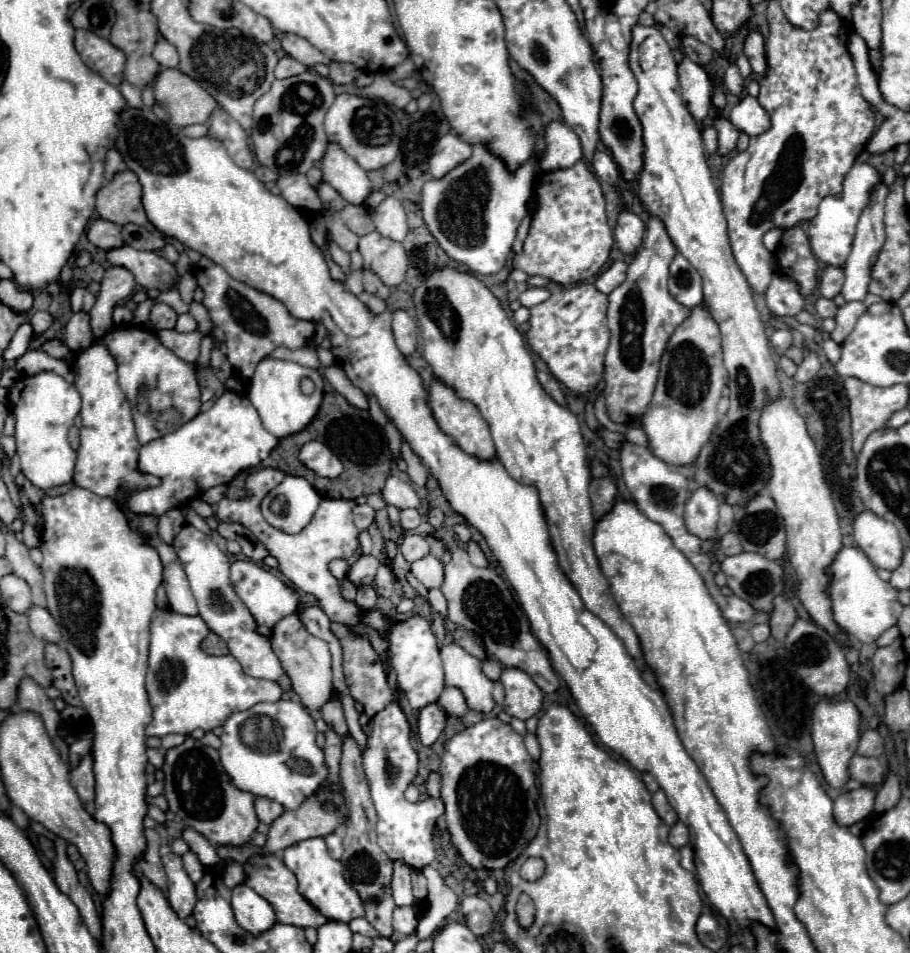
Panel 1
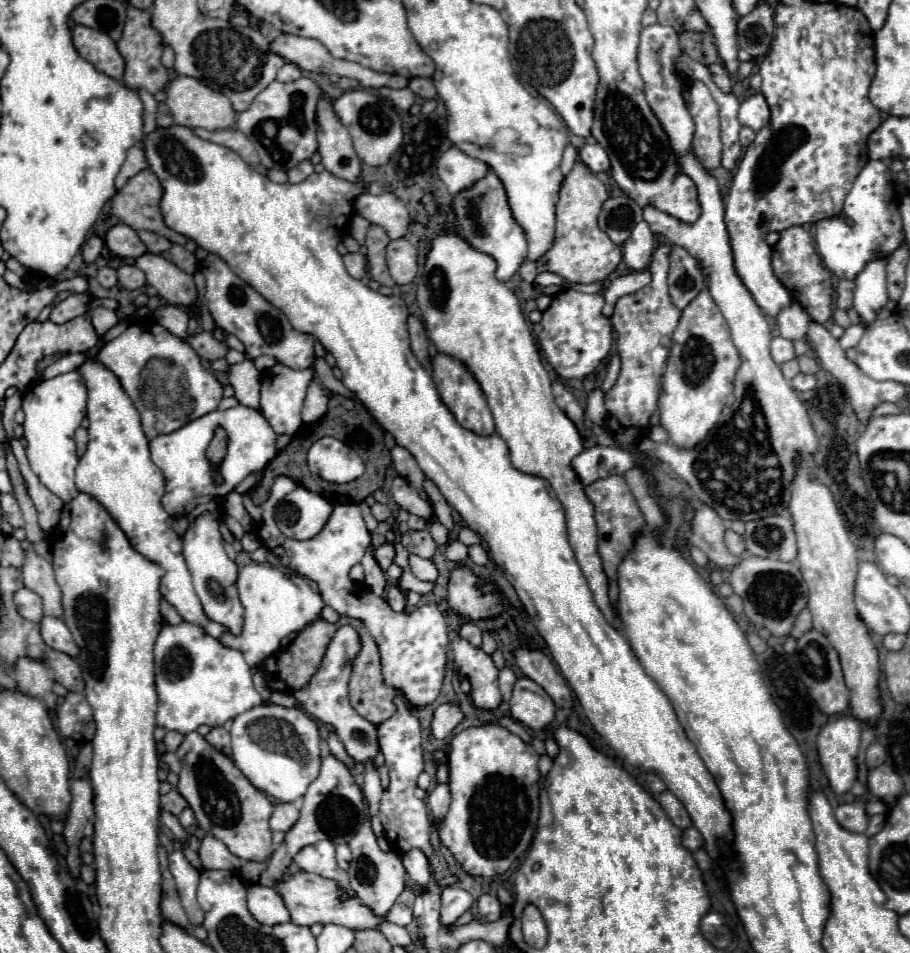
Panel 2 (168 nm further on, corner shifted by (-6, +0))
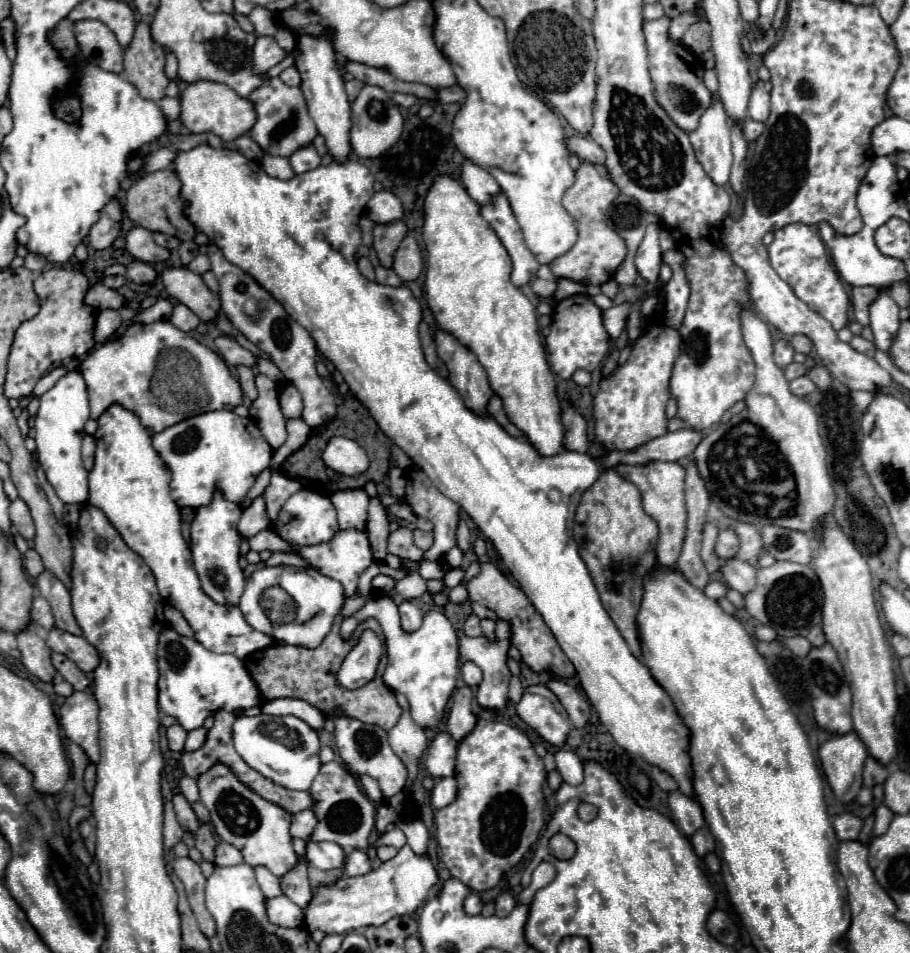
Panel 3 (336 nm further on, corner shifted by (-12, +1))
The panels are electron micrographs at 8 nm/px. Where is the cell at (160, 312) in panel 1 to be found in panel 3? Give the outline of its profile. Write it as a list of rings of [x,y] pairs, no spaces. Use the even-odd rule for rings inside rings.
[[[176,304],[172,310],[172,316],[170,316],[170,322],[184,332],[192,332],[200,324],[200,318],[196,314],[192,314],[192,310],[188,310],[184,304]]]

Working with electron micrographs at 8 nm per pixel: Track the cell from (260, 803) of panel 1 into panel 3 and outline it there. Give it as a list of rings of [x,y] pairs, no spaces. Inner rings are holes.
[[[302,810],[298,814],[292,814],[290,818],[290,834],[302,840],[308,840],[308,834],[312,834],[312,826],[316,826],[316,816],[312,810]]]

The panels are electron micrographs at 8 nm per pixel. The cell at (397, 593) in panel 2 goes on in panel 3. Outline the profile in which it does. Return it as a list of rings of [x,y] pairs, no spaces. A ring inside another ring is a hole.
[[[404,600],[400,604],[400,618],[402,618],[404,630],[408,630],[408,632],[418,630],[420,624],[422,624],[422,610],[416,606],[416,602]]]

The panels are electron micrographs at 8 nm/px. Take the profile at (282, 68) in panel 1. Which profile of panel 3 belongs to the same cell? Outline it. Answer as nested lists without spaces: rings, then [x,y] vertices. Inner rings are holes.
[[[290,66],[290,68],[282,70],[280,80],[282,80],[284,84],[288,84],[288,86],[300,86],[300,82],[302,82],[300,72],[298,72],[298,68],[296,68],[296,66]]]

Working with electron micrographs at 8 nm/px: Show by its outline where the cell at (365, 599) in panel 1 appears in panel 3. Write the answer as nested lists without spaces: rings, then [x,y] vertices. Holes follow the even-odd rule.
[[[372,498],[370,500],[366,530],[368,530],[368,538],[370,538],[374,560],[376,562],[384,562],[386,560],[386,554],[388,554],[386,552],[386,542],[388,542],[390,530],[388,530],[388,512],[378,502],[378,498]]]

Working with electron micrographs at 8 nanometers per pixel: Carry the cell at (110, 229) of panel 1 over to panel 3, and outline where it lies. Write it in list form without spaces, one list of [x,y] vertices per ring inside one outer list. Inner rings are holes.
[[[134,226],[128,234],[126,234],[126,250],[142,260],[142,262],[148,262],[148,264],[156,264],[156,262],[164,262],[170,252],[162,246],[158,246],[154,240],[152,240],[152,232],[150,230],[144,230],[140,226]]]

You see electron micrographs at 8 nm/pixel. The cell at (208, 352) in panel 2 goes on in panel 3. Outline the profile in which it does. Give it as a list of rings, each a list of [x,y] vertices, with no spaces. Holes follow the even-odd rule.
[[[218,336],[214,340],[214,350],[224,358],[224,362],[228,366],[240,366],[240,364],[246,364],[246,366],[254,366],[256,364],[256,358],[252,352],[244,350],[234,338],[230,336]]]

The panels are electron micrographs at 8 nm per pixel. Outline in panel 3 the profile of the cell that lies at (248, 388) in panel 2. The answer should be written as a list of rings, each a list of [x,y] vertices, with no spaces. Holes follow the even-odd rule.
[[[256,374],[256,388],[258,398],[250,406],[250,418],[258,424],[268,444],[276,450],[286,440],[286,420],[280,414],[280,406],[276,402],[278,386],[264,374]]]

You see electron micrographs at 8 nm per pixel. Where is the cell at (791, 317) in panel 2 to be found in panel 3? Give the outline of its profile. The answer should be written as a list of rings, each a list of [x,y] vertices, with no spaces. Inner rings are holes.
[[[794,334],[790,338],[790,344],[794,346],[796,352],[802,352],[802,354],[808,354],[812,350],[812,340],[808,336],[804,336],[804,334]]]

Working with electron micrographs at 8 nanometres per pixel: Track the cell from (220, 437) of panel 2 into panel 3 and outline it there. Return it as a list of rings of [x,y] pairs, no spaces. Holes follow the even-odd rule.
[[[222,492],[214,494],[214,500],[208,506],[200,506],[192,520],[192,540],[190,550],[194,556],[194,566],[200,576],[202,590],[218,604],[238,606],[240,596],[244,592],[244,574],[238,564],[240,558],[240,534],[236,524],[242,516],[242,508],[222,496]]]

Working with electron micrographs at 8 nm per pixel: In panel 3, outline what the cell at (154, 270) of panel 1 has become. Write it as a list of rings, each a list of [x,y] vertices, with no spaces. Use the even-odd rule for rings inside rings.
[[[180,266],[180,268],[164,268],[162,270],[162,284],[166,292],[186,304],[200,320],[214,320],[220,310],[220,300],[208,286],[202,282],[198,274]]]

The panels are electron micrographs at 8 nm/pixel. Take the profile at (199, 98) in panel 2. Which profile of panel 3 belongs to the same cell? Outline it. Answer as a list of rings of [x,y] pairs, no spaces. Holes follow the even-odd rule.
[[[200,80],[200,82],[188,84],[180,94],[180,104],[182,104],[180,120],[190,132],[214,132],[224,142],[246,134],[252,128],[252,122],[256,122],[256,112],[252,102],[246,98],[240,98],[234,90],[218,82]]]

